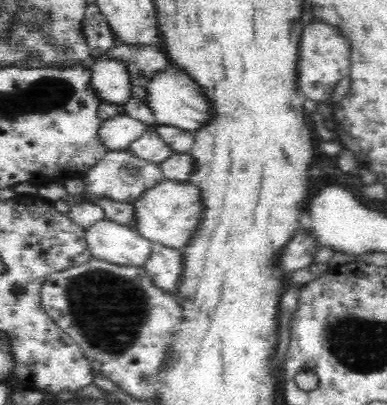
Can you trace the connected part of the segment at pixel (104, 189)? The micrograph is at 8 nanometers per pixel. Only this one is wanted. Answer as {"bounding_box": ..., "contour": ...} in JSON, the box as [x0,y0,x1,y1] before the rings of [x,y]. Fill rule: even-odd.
{"bounding_box":[82,149,165,202],"contour":[[[126,149],[106,152],[106,155],[93,165],[91,171],[82,180],[85,185],[85,193],[89,193],[89,195],[106,196],[132,202],[165,179],[159,164],[139,158]]]}

